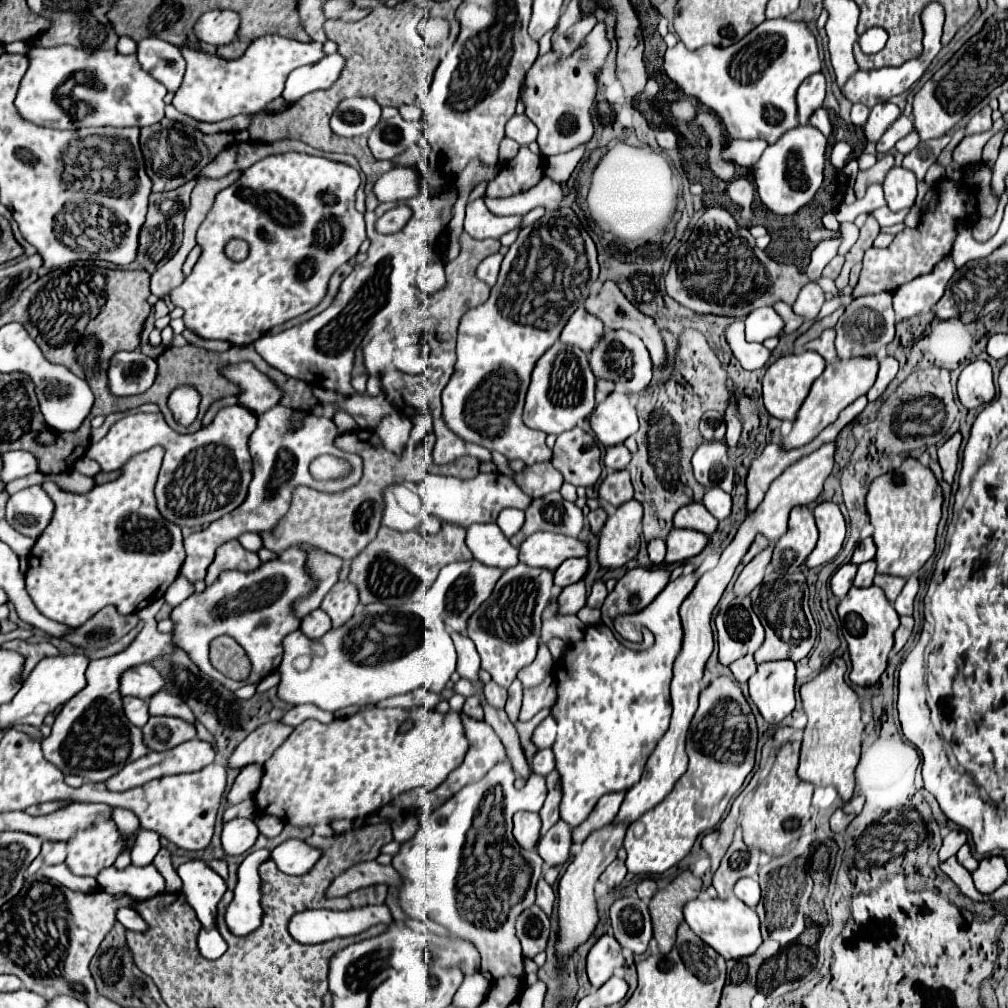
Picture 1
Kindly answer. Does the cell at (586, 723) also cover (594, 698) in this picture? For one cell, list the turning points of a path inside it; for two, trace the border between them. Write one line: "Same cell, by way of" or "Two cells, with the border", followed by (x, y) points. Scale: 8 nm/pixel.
Same cell, by way of (596, 708)

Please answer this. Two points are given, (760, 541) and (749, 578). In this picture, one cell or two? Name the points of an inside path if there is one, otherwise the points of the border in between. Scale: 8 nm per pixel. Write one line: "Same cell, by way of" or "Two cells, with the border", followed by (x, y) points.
Two cells, with the border (747, 564), (761, 550), (764, 550), (770, 541)

